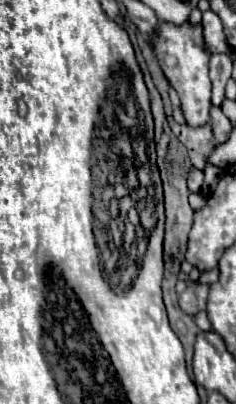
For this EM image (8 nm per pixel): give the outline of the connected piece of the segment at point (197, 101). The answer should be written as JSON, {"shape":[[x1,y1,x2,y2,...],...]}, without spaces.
{"shape":[[159,22,159,36,153,40,153,52,157,56,157,62,169,80,169,84,177,90,181,98,181,110,185,114,185,120,189,126,203,126,207,124,209,118,209,108,211,108,211,80,207,72,207,62,209,62,209,52,203,42,203,28,201,24,191,24,185,22,181,26,169,24,169,22]]}

